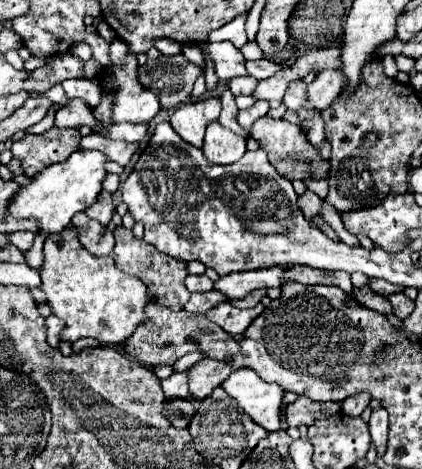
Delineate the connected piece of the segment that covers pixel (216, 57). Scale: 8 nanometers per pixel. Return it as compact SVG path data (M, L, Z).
M217 42L217 44L199 44L199 48L211 58L215 66L215 74L221 82L227 82L235 76L245 76L247 70L243 66L243 54L231 42Z

